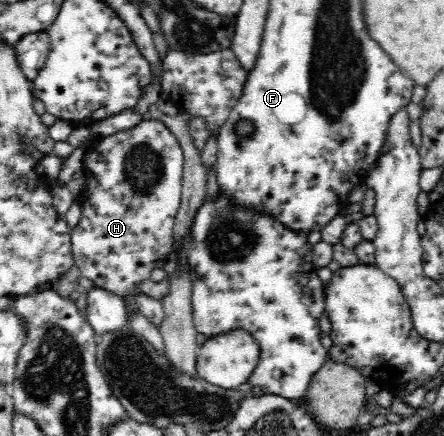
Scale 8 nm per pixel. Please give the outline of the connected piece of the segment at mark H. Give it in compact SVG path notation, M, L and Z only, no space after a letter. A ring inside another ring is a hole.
M143 120L131 129L92 141L82 166L89 178L91 198L83 198L80 221L70 232L73 261L81 277L123 297L131 294L137 282L148 280L153 270L163 268L166 258L175 252L172 230L182 197L183 167L183 149L160 120Z

